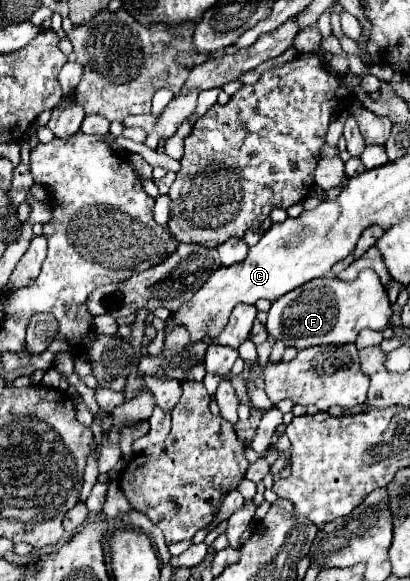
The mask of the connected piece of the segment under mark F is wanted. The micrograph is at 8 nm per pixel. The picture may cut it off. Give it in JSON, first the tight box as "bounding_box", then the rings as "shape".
{"bounding_box":[267,270,391,348],"shape":[[[363,270],[353,282],[337,278],[309,280],[301,288],[287,292],[281,300],[271,304],[267,312],[267,332],[271,338],[281,340],[285,346],[305,348],[319,344],[347,344],[355,342],[359,330],[385,330],[391,318],[391,302],[379,280],[371,270]]]}

